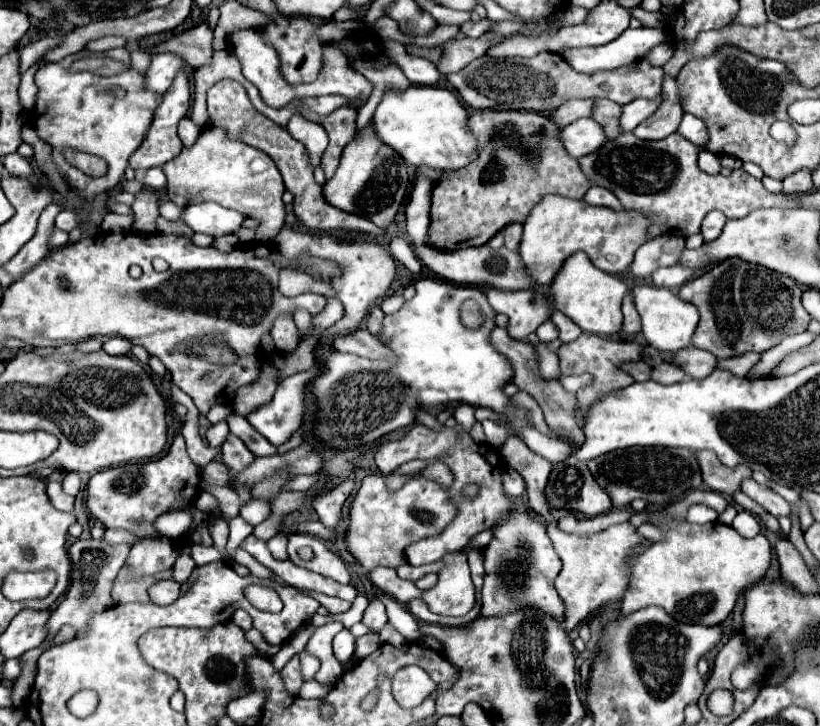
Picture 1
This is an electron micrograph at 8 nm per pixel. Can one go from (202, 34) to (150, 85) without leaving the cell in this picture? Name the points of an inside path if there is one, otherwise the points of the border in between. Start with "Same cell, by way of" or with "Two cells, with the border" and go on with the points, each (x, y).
Two cells, with the border (152, 52), (154, 54), (166, 52), (174, 53), (175, 55), (182, 57), (190, 65), (191, 70)

